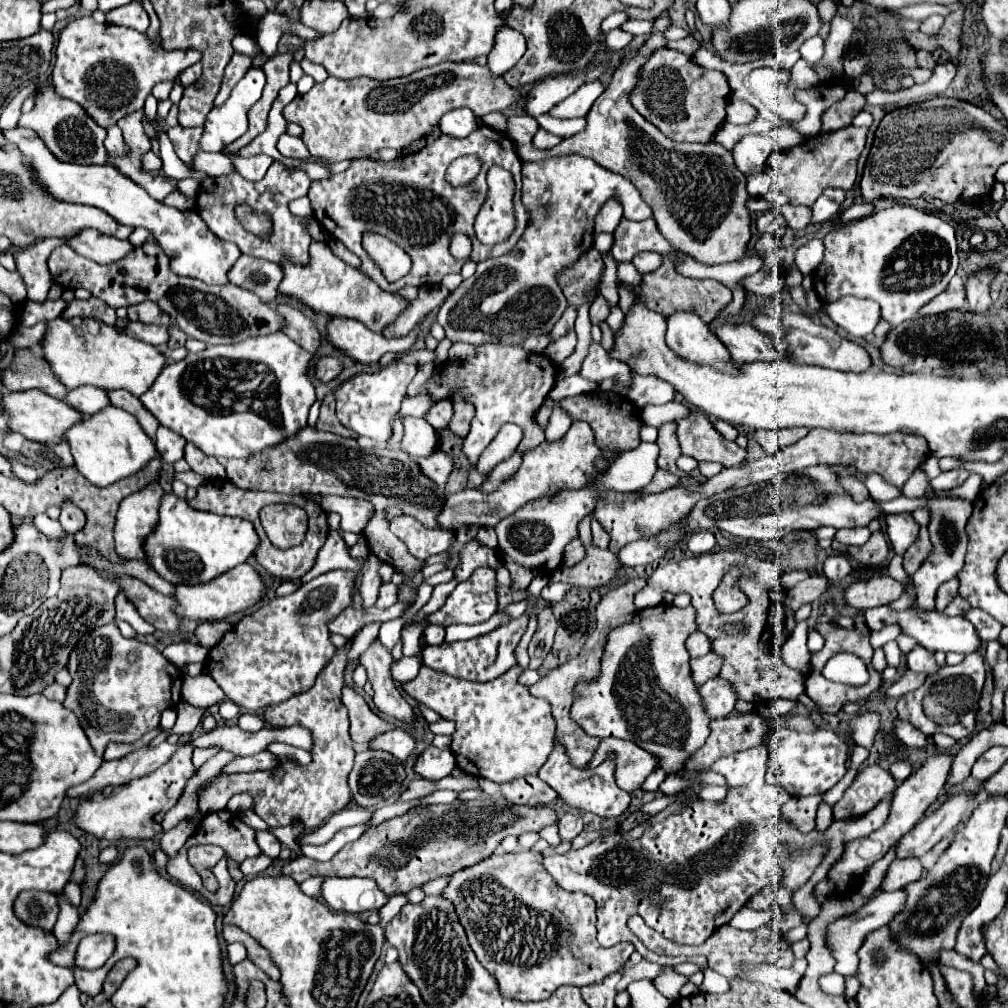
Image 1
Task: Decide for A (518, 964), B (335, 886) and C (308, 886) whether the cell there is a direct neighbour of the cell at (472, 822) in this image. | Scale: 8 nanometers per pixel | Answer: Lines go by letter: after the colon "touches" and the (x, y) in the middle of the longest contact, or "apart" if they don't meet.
A: touches (474, 864)
B: touches (361, 876)
C: touches (311, 877)

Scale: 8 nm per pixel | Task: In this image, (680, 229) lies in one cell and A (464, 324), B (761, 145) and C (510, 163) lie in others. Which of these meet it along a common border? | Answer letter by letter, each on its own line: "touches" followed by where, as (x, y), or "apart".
A: touches (605, 168)
B: touches (735, 166)
C: touches (514, 147)

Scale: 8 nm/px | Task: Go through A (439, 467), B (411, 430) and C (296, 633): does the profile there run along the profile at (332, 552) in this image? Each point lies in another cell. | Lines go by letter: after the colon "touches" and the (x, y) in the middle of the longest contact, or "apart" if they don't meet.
A: apart
B: apart
C: touches (327, 572)

